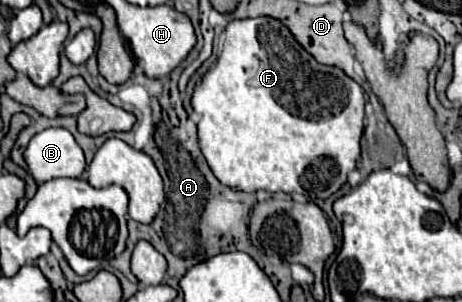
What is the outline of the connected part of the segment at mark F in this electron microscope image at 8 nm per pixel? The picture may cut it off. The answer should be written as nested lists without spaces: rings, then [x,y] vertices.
[[[257,17],[231,21],[225,35],[223,53],[219,55],[217,65],[201,77],[191,97],[191,107],[199,117],[201,153],[213,175],[233,191],[263,189],[271,193],[301,193],[311,201],[337,193],[361,157],[359,141],[365,117],[363,87],[341,69],[319,65],[277,19]]]

